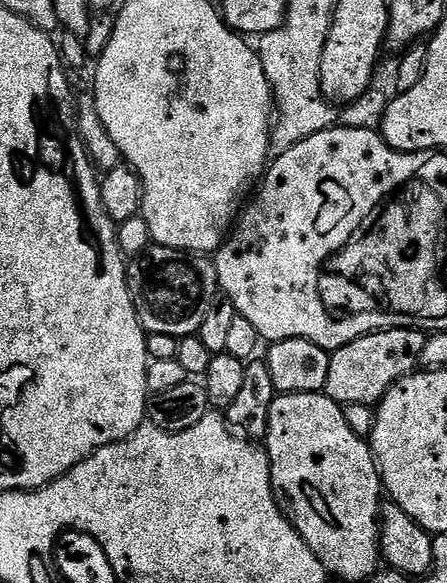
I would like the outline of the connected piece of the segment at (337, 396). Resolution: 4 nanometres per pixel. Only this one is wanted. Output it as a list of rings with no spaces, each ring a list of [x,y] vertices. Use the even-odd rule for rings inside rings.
[[[380,329],[333,350],[328,363],[326,396],[343,407],[352,403],[377,406],[401,377],[408,377],[419,368],[426,338],[421,329]]]

